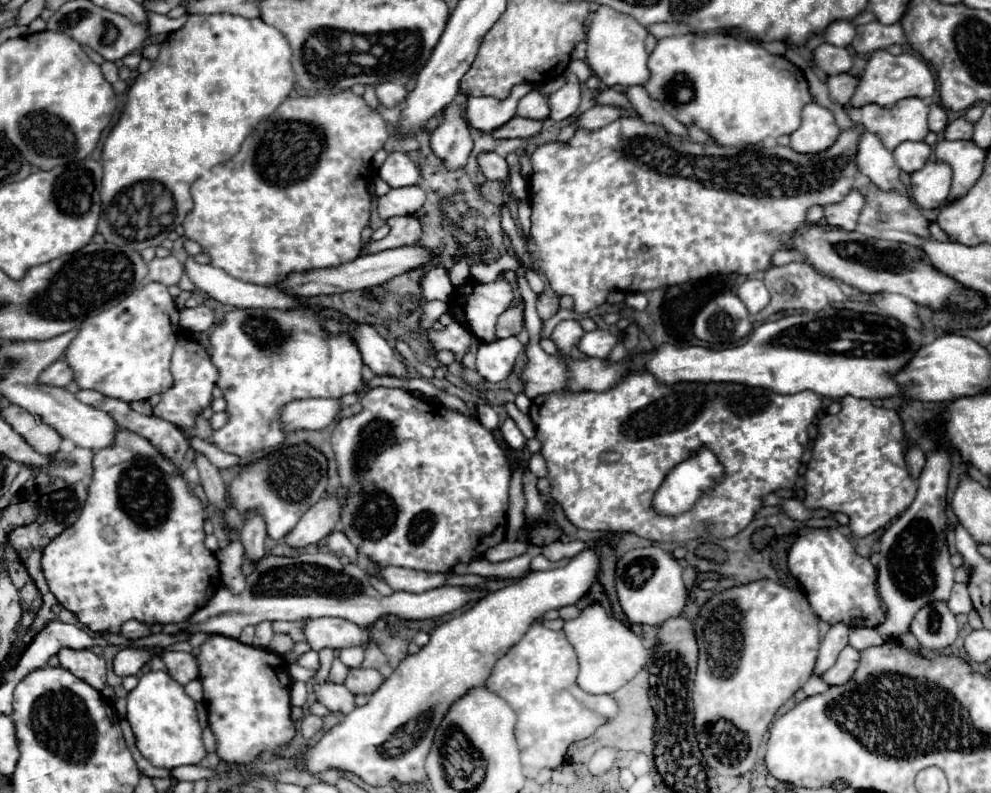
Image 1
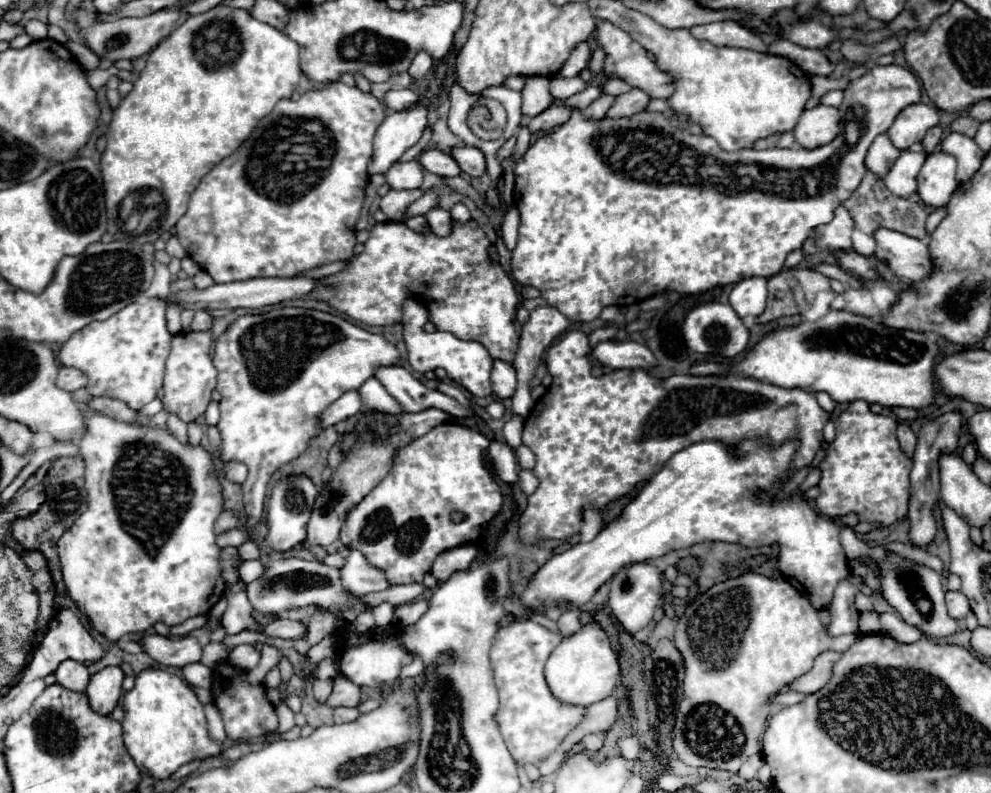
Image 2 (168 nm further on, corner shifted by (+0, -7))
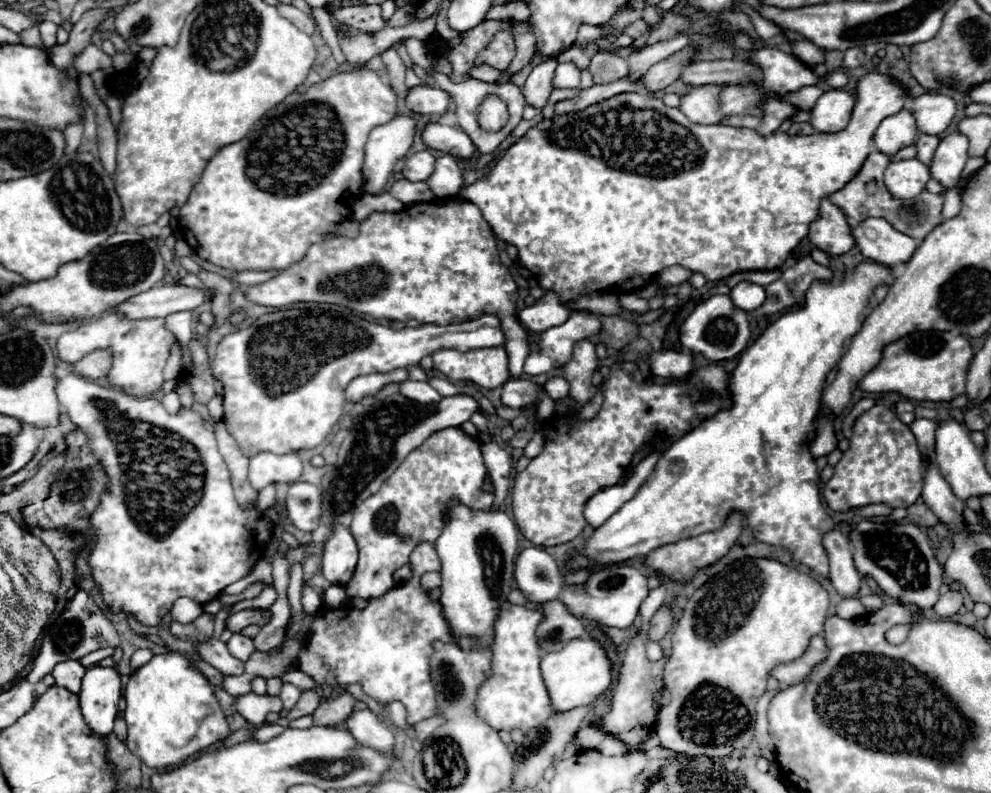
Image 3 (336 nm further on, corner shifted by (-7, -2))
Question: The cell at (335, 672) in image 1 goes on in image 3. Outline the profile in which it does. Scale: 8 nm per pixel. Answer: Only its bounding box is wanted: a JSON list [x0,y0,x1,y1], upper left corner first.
[288,691,320,721]

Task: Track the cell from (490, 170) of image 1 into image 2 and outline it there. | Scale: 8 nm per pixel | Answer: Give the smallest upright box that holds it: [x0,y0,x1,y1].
[453,146,487,176]

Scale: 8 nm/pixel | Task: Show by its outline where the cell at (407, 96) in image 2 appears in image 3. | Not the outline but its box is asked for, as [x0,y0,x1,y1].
[406,85,450,115]

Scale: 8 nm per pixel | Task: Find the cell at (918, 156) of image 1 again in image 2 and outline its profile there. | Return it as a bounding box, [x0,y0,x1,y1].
[885,150,927,198]

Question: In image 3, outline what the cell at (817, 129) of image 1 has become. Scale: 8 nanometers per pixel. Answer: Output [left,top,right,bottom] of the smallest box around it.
[810,89,854,133]

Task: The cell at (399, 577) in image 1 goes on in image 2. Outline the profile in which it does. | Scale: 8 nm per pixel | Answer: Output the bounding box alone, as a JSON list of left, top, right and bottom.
[341,550,391,596]

